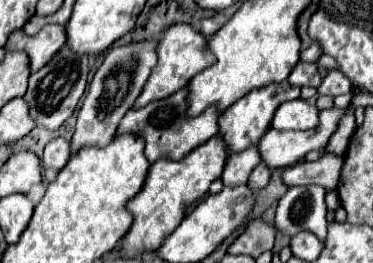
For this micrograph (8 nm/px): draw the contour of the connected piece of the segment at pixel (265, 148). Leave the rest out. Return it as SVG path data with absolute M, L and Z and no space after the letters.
M353 104L345 108L327 108L319 110L319 124L309 132L279 132L269 128L267 134L259 142L259 150L263 162L269 168L285 168L297 164L307 152L323 152L329 144L329 138L335 134L339 120L353 108Z

